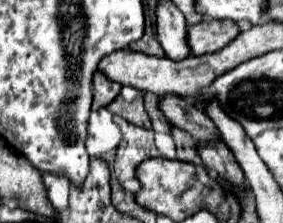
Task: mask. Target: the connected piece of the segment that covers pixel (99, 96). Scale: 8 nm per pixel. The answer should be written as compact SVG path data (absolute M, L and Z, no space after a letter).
M96 71L94 73L94 103L92 103L92 109L100 109L100 107L106 107L110 105L116 95L120 93L122 85L110 81L102 71Z

